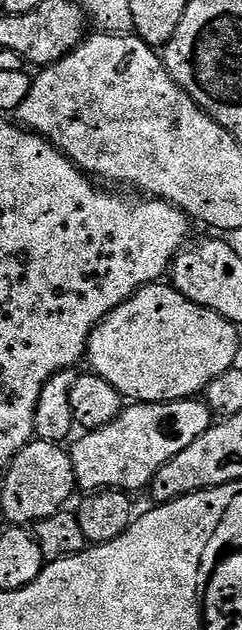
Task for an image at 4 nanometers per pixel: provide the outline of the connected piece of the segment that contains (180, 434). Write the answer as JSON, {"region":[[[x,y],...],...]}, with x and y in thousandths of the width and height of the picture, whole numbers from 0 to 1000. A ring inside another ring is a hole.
{"region":[[[831,632],[711,635],[669,641],[537,640],[504,646],[500,656],[442,676],[388,679],[335,689],[351,692],[314,694],[318,706],[293,711],[293,722],[318,775],[335,778],[351,775],[355,783],[405,778],[496,778],[537,784],[566,784],[579,775],[612,776],[628,770],[649,746],[690,733],[707,733],[723,721],[773,714],[773,708],[789,708],[789,702],[806,702],[806,695],[822,695],[855,681],[876,679],[884,671],[880,654]]]}

